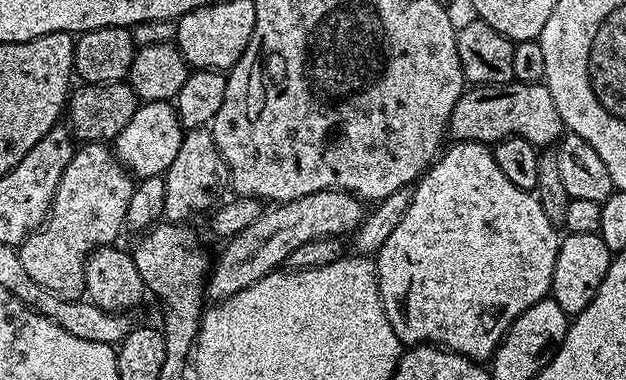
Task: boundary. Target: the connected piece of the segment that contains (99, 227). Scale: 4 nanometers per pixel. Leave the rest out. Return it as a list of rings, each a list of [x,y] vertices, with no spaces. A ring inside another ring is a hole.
[[[85,142],[74,151],[59,190],[55,190],[53,210],[40,229],[19,245],[17,253],[23,270],[47,286],[59,298],[80,300],[86,295],[84,266],[86,257],[96,248],[112,245],[126,227],[127,202],[131,202],[134,177],[127,171],[105,142]]]

